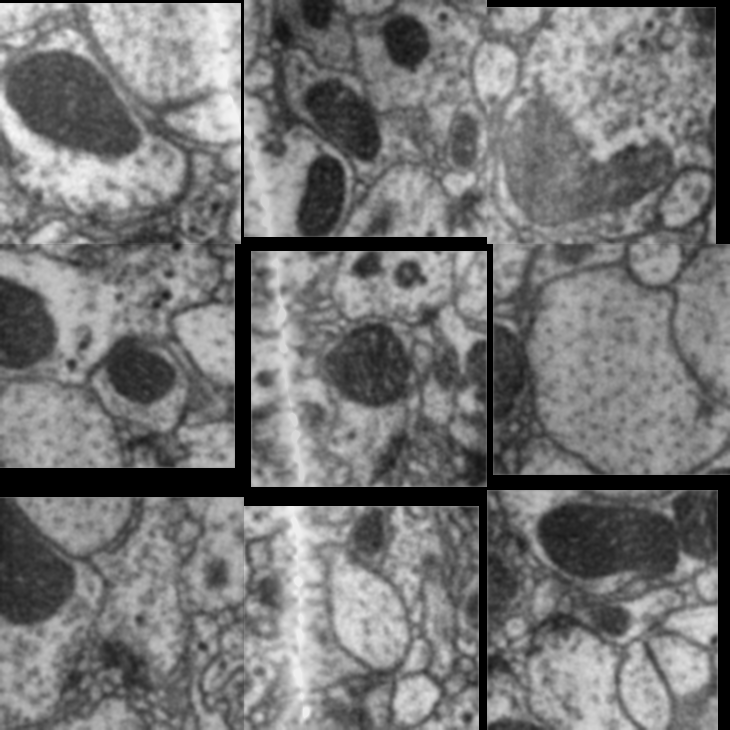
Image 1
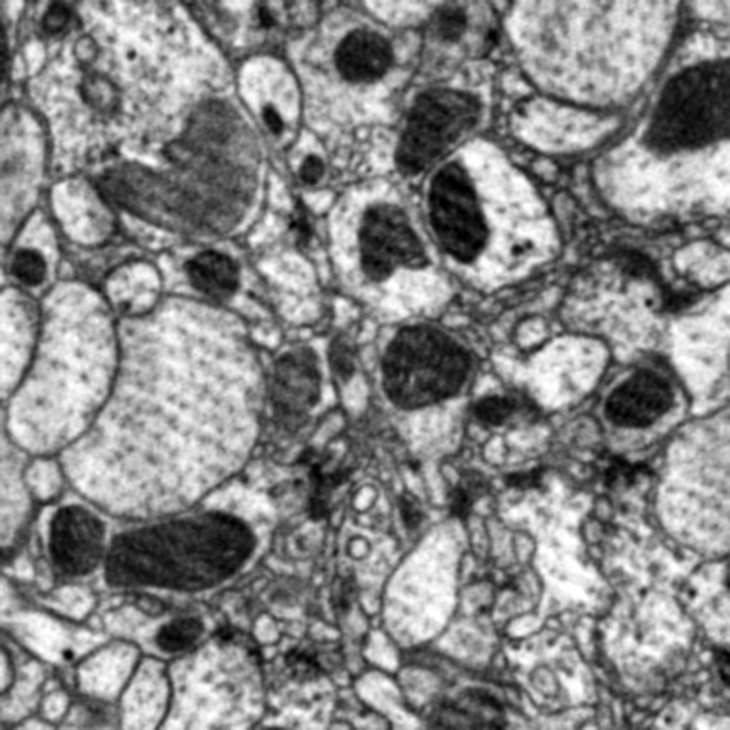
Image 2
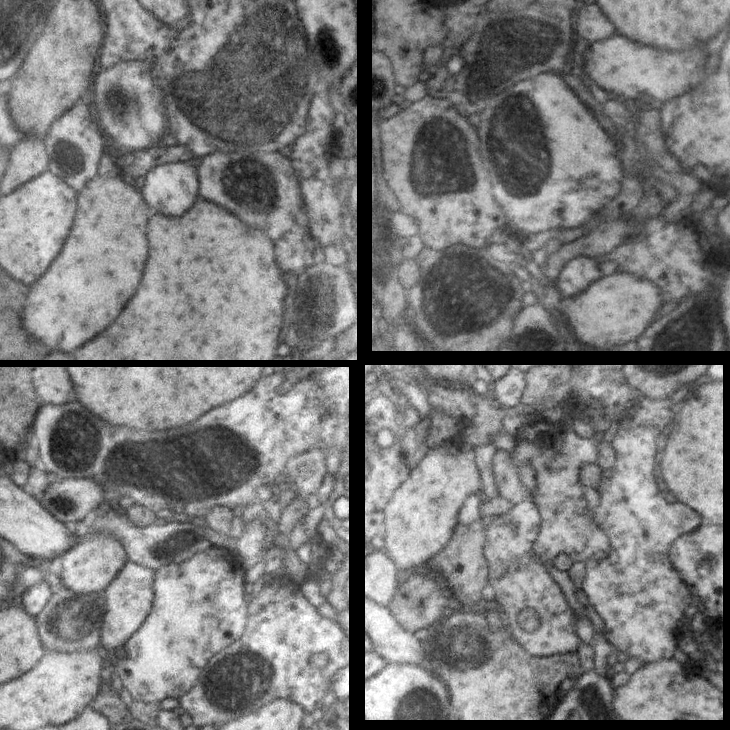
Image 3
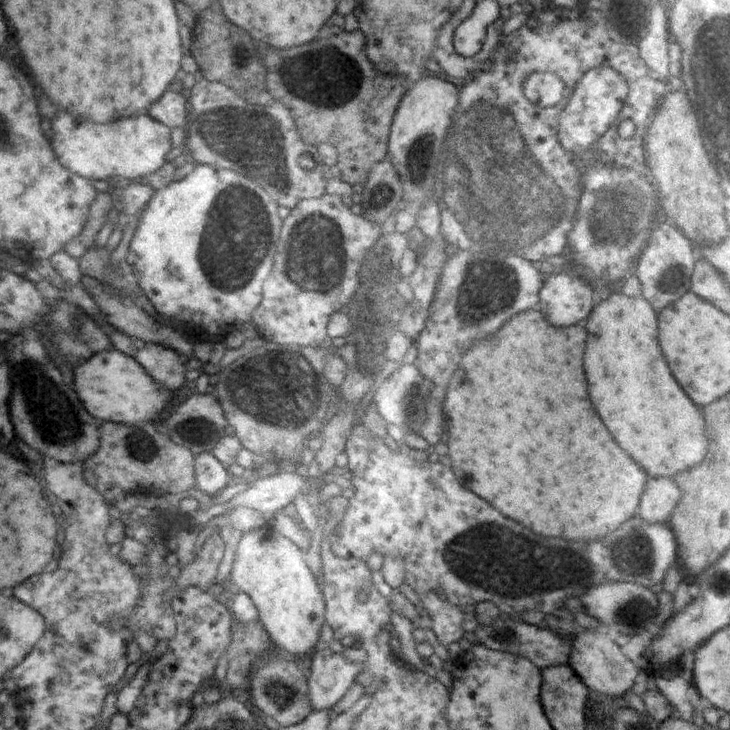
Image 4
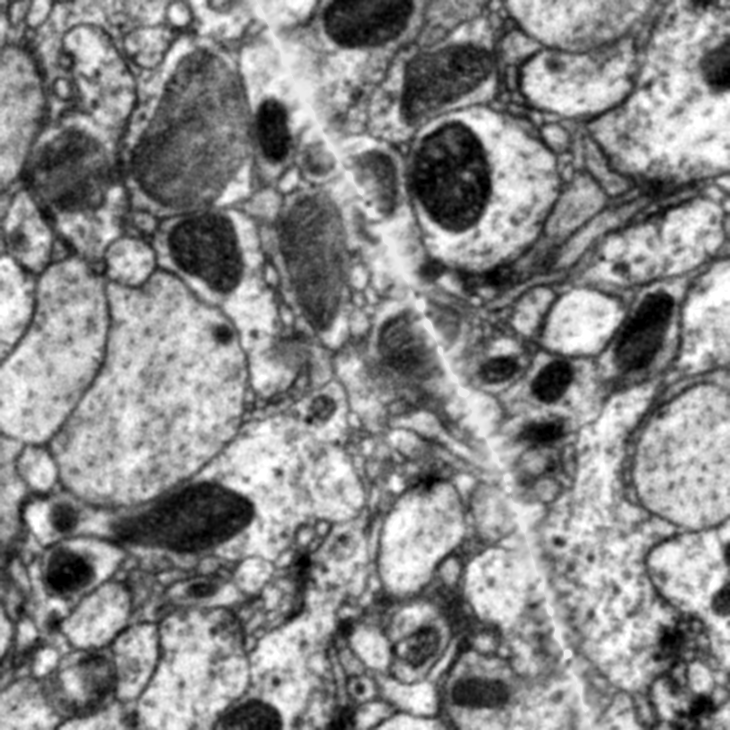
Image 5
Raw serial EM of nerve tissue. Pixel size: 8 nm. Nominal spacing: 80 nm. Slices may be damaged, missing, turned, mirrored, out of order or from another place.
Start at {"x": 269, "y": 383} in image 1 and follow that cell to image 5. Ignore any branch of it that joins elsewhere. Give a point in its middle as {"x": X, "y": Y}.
{"x": 582, "y": 321}

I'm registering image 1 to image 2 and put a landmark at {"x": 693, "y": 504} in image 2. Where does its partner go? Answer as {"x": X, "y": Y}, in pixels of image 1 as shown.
{"x": 96, "y": 503}

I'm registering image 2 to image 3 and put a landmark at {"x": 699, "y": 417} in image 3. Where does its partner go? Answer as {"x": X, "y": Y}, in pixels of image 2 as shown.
{"x": 684, "y": 457}

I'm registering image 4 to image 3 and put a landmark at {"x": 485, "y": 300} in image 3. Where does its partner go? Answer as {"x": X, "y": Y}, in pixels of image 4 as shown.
{"x": 256, "y": 395}

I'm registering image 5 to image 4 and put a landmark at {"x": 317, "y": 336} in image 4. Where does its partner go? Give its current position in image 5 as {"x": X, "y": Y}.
{"x": 378, "y": 294}

